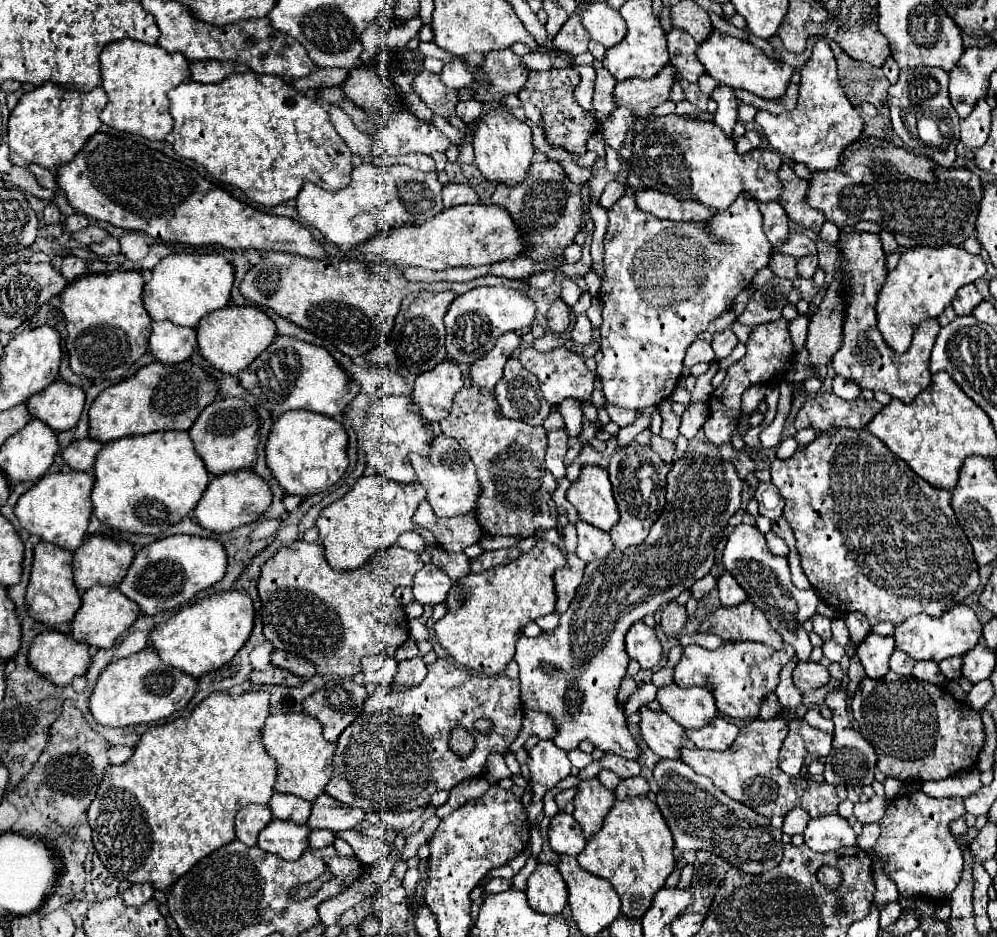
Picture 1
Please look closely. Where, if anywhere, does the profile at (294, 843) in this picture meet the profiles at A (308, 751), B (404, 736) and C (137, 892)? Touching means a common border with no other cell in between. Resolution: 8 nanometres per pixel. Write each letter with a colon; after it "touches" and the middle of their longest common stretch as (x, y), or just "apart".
A: apart
B: apart
C: apart

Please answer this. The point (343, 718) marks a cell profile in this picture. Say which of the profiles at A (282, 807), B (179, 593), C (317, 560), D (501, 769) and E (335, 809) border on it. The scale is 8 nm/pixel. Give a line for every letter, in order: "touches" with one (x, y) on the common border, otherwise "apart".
A: apart
B: apart
C: touches (344, 676)
D: apart
E: apart

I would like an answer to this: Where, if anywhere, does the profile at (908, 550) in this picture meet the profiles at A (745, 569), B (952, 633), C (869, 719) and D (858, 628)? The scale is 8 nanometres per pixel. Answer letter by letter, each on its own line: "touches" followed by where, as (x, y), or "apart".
A: touches (815, 592)
B: touches (928, 615)
C: apart
D: touches (860, 613)

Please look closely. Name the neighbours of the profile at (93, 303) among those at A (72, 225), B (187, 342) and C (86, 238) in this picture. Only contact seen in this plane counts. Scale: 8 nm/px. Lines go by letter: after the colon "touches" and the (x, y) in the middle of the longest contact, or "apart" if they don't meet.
A: apart
B: touches (150, 335)
C: apart

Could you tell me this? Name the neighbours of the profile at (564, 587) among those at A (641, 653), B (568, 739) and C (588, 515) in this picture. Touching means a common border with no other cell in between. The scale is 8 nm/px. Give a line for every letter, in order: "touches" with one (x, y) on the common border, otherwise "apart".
A: apart
B: touches (576, 590)
C: apart

